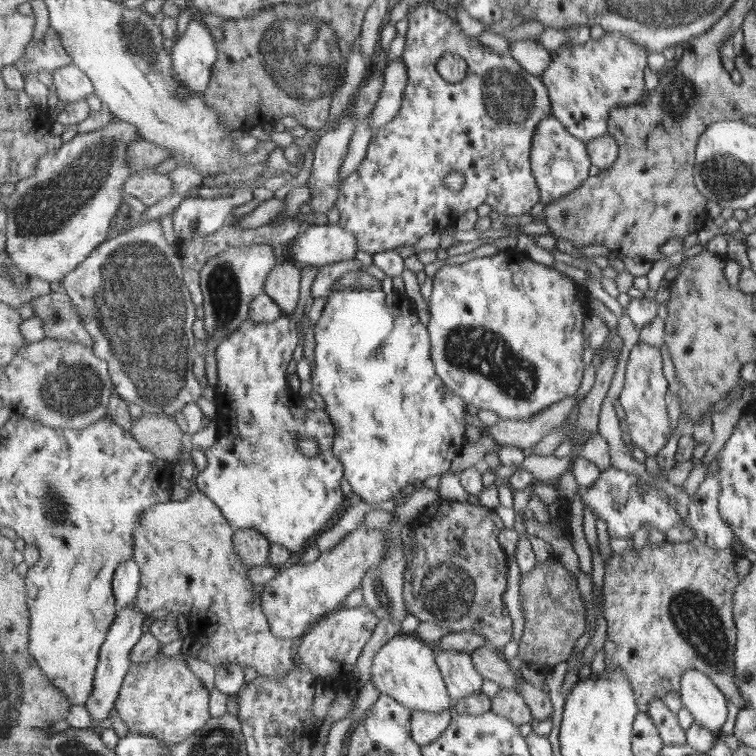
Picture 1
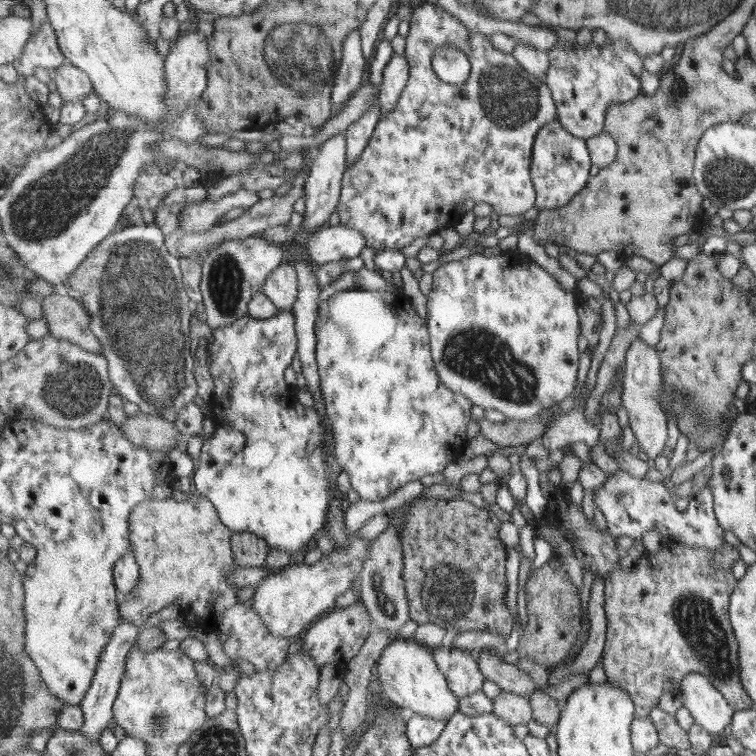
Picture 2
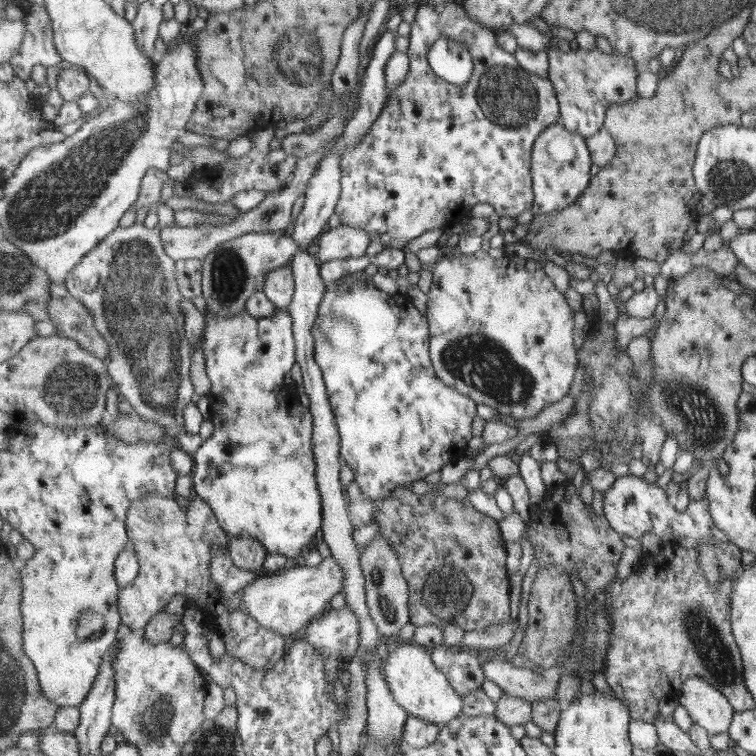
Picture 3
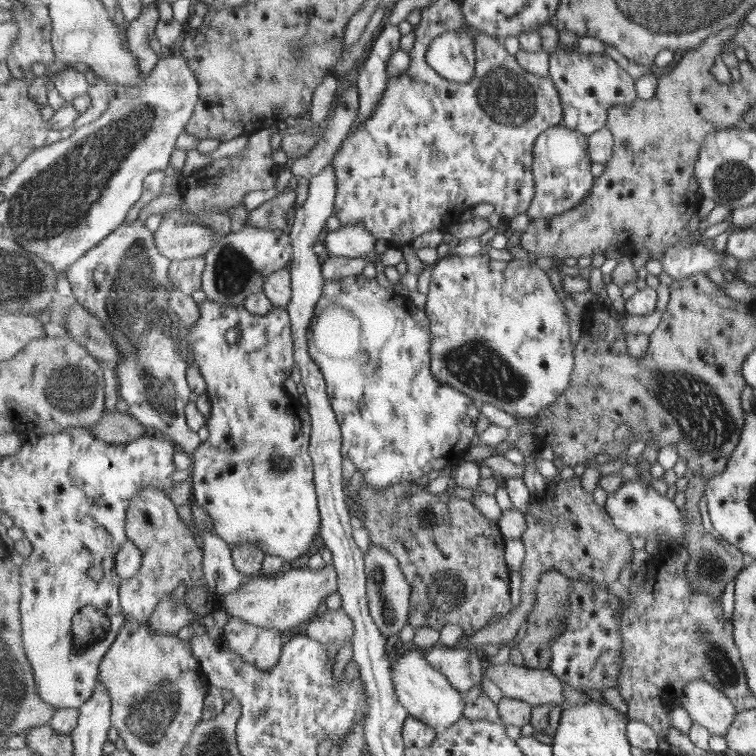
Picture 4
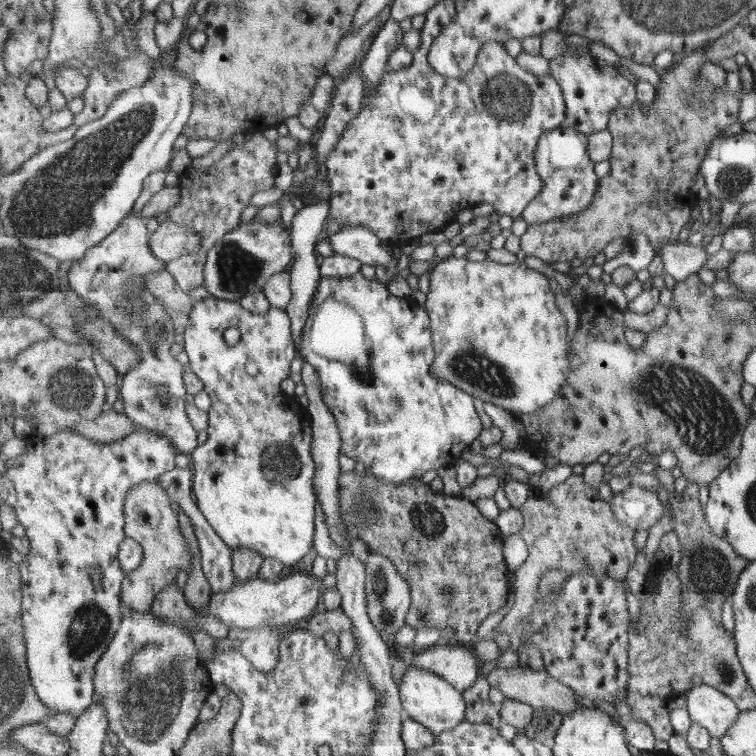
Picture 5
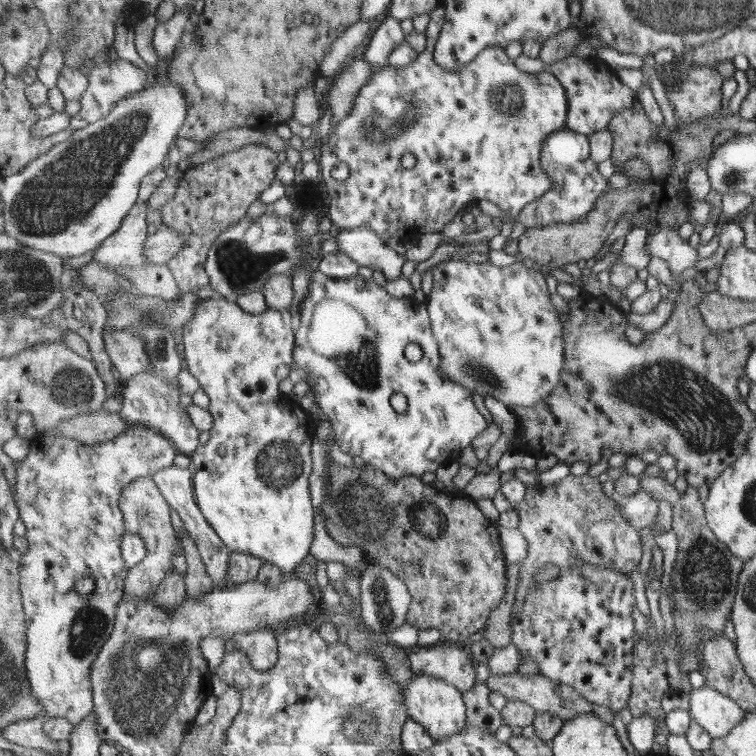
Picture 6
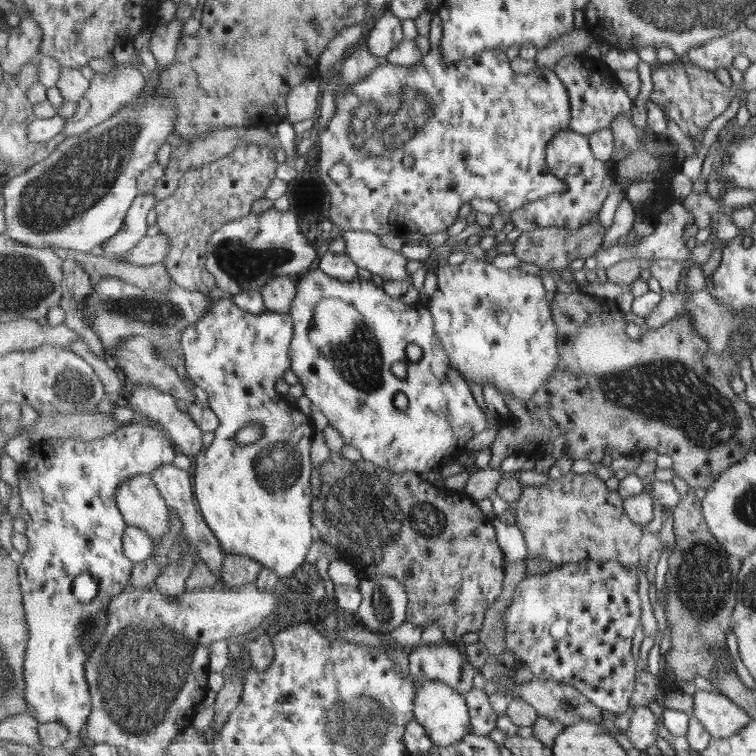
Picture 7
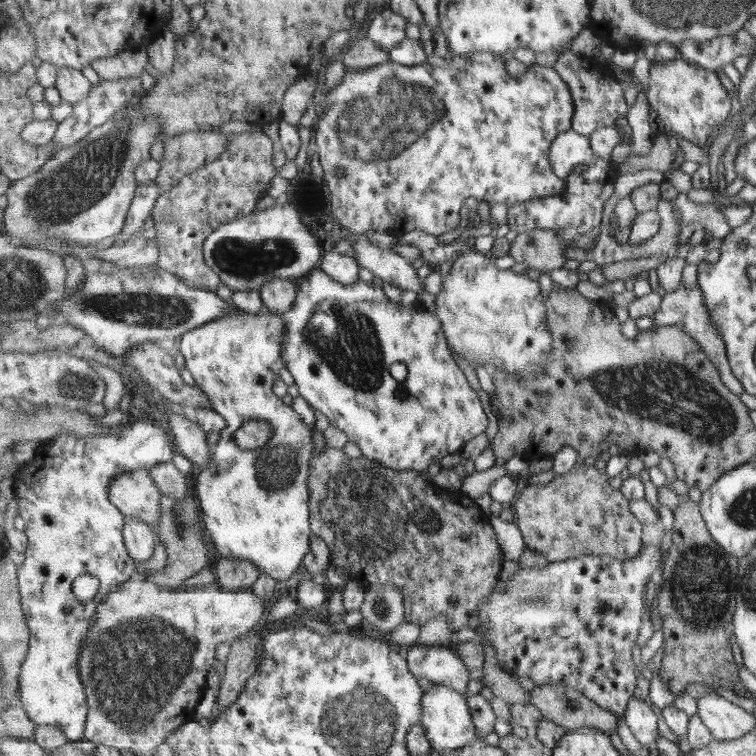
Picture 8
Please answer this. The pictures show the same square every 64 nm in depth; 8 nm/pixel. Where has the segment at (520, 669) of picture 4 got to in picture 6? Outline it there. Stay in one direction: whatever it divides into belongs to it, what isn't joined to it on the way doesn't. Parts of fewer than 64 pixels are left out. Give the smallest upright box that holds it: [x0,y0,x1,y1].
[486,672,593,723]

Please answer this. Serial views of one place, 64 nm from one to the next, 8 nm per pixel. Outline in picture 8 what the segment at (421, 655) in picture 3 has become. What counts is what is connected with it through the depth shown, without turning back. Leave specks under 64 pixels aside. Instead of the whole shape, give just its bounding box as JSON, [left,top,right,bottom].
[421,684,481,754]

